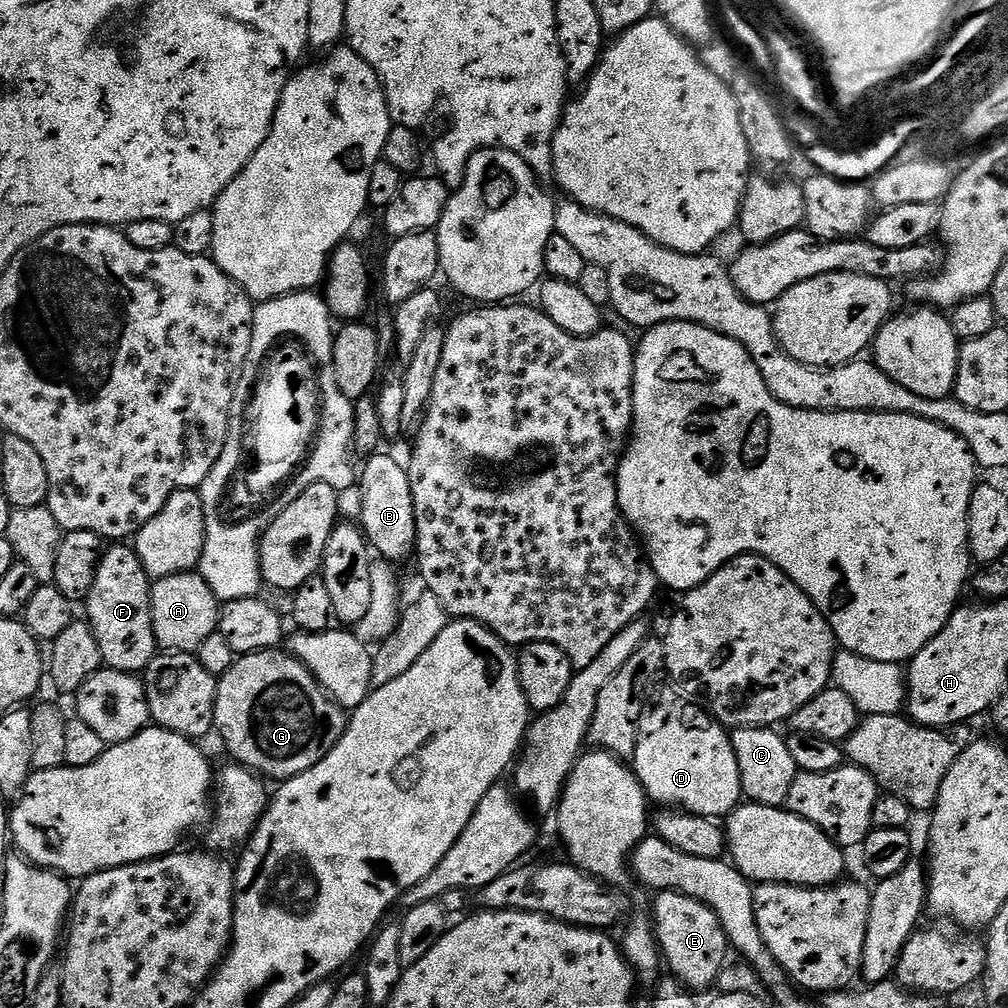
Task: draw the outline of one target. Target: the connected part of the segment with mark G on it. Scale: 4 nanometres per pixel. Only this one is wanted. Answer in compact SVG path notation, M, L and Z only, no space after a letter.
M267 648L261 652L241 655L234 666L230 666L230 670L226 670L226 674L216 682L215 735L224 739L224 744L232 755L229 757L235 763L252 769L269 781L286 781L322 762L328 751L344 737L344 732L348 729L348 718L349 713L325 692L312 671L288 650Z

